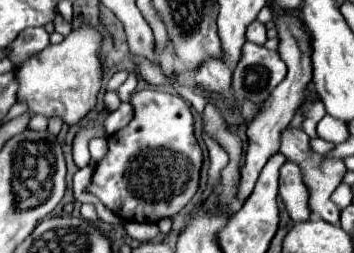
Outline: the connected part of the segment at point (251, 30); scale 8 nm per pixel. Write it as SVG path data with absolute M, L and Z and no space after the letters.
M259 21L249 23L249 27L247 27L245 35L247 35L247 41L251 41L251 43L265 45L265 41L267 41L267 35L265 35L265 25L261 25Z

